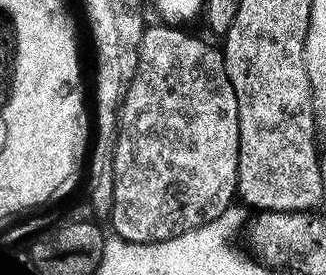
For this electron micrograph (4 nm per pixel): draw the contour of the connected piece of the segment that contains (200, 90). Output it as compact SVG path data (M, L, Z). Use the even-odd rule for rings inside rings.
M163 21L145 26L142 43L138 45L137 65L134 77L128 82L124 91L124 100L120 102L118 126L116 129L116 148L114 149L114 201L110 222L115 238L134 241L135 243L161 243L167 239L178 237L187 231L198 229L210 221L214 221L223 211L233 206L236 192L236 169L240 134L238 133L238 97L234 97L234 89L228 86L228 78L224 73L224 56L208 43L203 43L196 35L180 25L169 25Z

